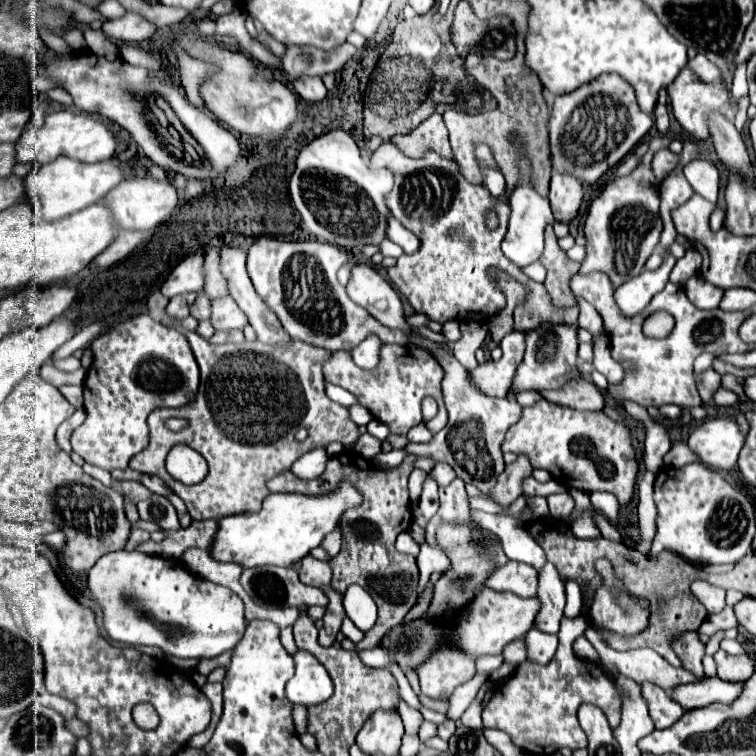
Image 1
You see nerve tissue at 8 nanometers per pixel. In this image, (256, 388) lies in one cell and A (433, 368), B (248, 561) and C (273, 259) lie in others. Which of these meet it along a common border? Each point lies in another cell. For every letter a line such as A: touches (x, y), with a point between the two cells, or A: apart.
A: touches (322, 368)
B: touches (247, 511)
C: touches (311, 344)

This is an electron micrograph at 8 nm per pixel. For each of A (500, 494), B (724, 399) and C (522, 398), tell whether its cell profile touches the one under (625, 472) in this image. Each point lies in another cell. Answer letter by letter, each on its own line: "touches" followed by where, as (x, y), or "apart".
A: touches (528, 458)
B: apart
C: touches (534, 403)

